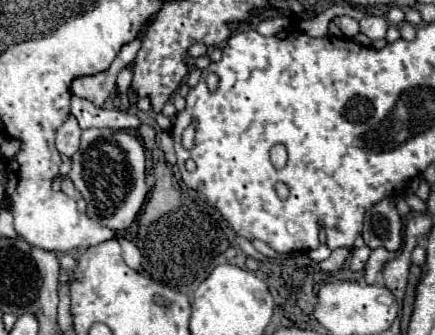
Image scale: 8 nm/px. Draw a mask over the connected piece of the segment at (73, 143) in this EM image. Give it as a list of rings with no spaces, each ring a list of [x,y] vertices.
[[[69,116],[63,126],[57,128],[57,134],[55,134],[55,146],[57,150],[71,158],[77,150],[79,150],[79,136],[81,136],[81,128],[77,124],[77,120],[73,116]]]

